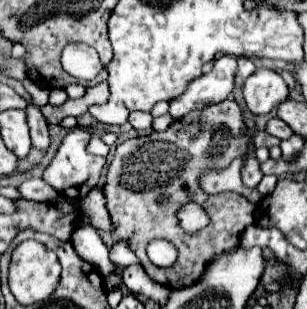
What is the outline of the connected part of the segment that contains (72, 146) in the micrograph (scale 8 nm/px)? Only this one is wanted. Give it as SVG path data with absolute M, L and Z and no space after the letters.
M76 128L72 130L64 140L62 140L62 146L58 148L58 154L54 156L54 160L50 162L50 166L46 168L44 172L44 180L56 188L58 194L62 194L64 198L70 198L70 200L80 200L84 198L98 182L102 170L104 170L104 164L106 164L106 158L100 158L100 156L90 156L86 152L86 144L90 140L90 134L84 130L84 128Z

